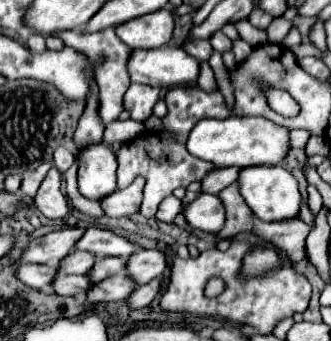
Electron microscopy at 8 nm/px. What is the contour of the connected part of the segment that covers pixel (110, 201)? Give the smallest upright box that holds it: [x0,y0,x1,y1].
[101,178,145,218]

